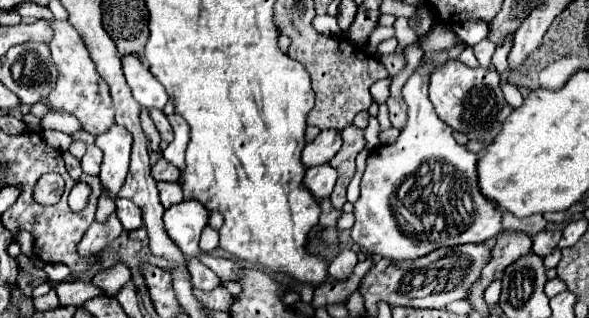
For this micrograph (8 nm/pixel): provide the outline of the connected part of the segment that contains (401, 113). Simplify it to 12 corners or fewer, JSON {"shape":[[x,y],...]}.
{"shape":[[406,67],[392,77],[386,101],[390,121],[396,129],[406,123],[402,87],[416,67]]}

